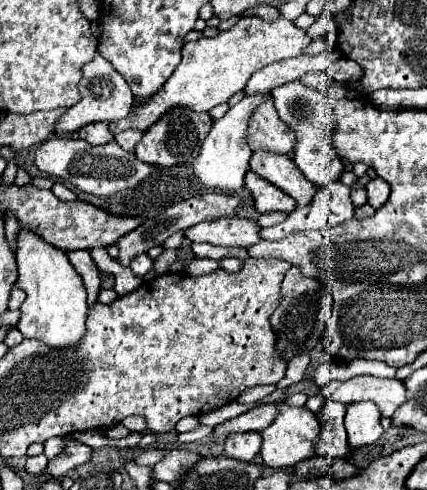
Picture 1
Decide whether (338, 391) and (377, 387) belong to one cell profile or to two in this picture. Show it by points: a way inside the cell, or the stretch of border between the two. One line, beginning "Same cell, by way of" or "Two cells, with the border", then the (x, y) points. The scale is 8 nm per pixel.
Same cell, by way of (359, 387)

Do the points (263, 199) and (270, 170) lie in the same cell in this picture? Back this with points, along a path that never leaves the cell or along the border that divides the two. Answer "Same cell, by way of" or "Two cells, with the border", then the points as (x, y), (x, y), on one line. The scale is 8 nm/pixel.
Two cells, with the border (249, 173), (257, 174), (266, 182), (270, 182), (270, 184), (280, 188), (282, 192), (296, 200), (297, 207)

